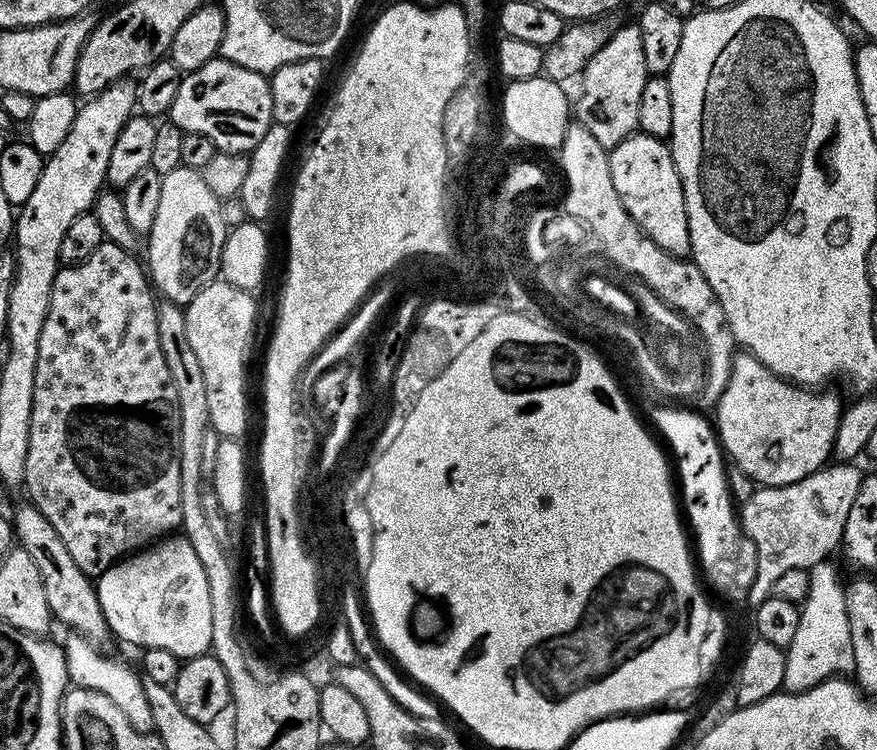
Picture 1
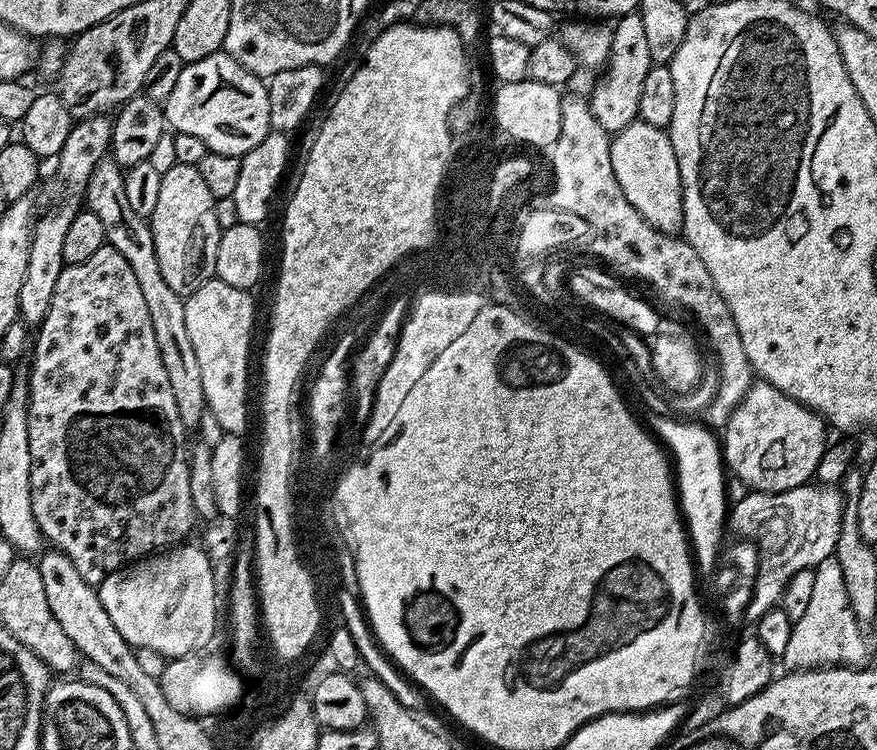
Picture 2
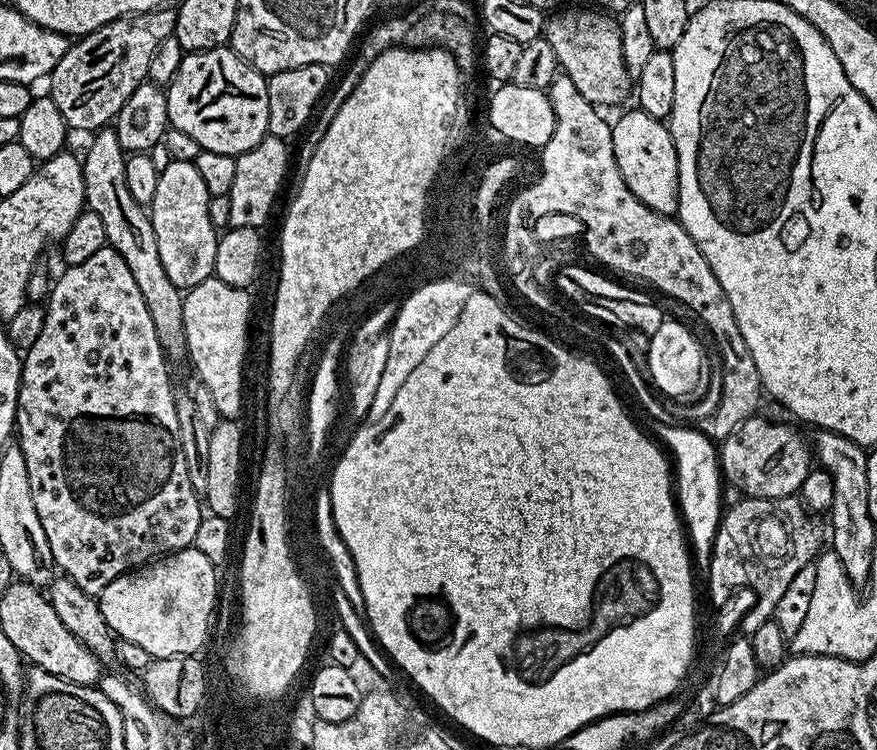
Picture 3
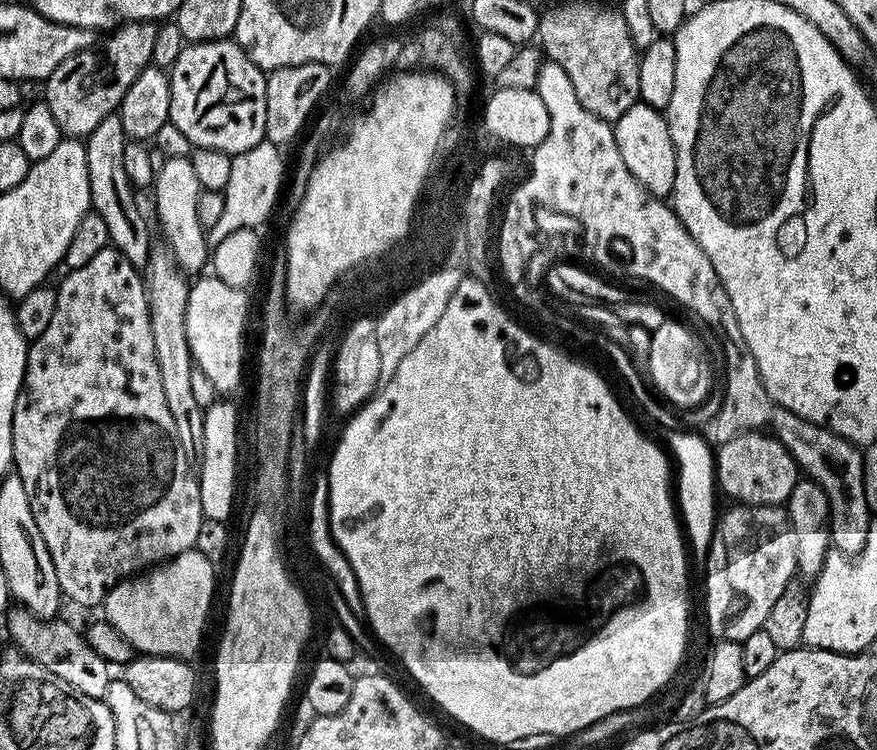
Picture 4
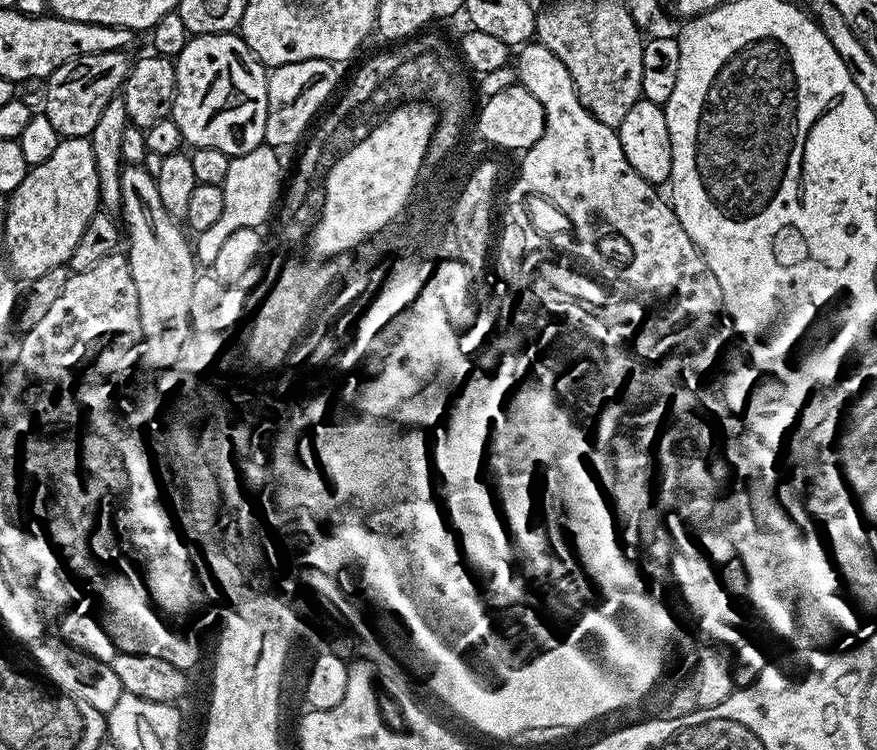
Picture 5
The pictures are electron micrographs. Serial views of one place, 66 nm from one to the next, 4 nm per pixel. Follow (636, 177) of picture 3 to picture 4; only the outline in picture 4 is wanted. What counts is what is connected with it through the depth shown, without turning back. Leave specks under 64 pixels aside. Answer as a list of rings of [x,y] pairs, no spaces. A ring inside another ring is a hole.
[[[637,102],[614,122],[614,131],[618,154],[622,154],[626,170],[630,170],[630,174],[634,174],[638,183],[653,196],[671,197],[676,177],[676,151],[665,113],[661,109]]]

